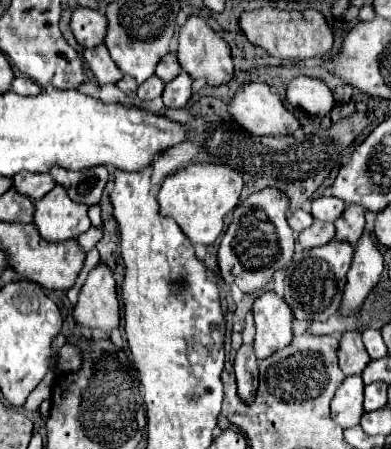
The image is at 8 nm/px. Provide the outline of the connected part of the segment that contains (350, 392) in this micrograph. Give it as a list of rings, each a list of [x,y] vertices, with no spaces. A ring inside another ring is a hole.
[[[351,375],[337,389],[337,393],[331,401],[331,417],[339,427],[349,429],[349,427],[355,427],[361,423],[361,417],[365,413],[363,387],[365,387],[363,379],[359,375]]]

